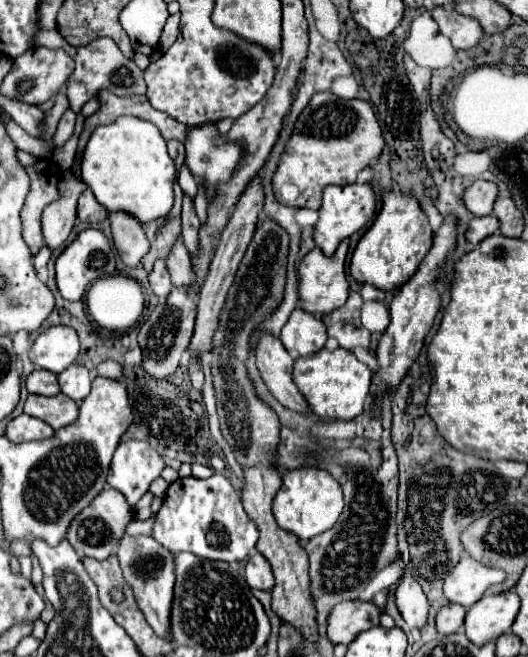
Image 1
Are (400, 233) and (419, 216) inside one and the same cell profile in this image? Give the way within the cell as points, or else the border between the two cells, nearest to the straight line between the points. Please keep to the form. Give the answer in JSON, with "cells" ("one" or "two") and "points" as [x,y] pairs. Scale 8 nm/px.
{"cells":"one","points":[[406,218]]}

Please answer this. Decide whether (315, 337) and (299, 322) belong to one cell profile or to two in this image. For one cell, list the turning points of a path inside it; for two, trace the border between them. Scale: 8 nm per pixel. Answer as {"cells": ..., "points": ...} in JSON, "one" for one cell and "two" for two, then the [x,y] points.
{"cells":"one","points":[[307,331]]}

